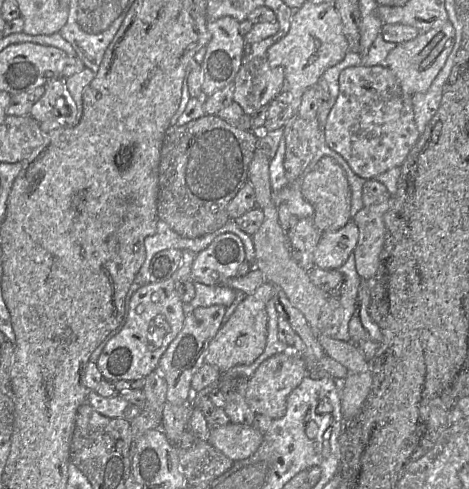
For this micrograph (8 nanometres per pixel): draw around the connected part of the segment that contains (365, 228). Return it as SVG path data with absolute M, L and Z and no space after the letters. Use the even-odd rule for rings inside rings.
M389 199L363 206L352 217L358 228L357 244L352 254L357 273L364 281L372 281L377 275L379 256L385 240L384 214L389 206Z

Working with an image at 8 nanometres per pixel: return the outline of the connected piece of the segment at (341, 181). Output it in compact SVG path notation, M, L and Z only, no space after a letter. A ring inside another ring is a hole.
M329 156L322 157L301 180L301 194L313 207L312 219L321 231L335 231L351 220L351 189L342 167Z

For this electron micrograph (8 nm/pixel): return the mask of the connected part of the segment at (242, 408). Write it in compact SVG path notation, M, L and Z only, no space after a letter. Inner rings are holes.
M221 373L218 389L225 399L224 411L230 423L239 425L252 425L256 414L248 406L245 394L249 378L240 375L227 375Z

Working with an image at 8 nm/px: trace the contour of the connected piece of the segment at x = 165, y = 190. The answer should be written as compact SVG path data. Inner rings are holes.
M205 114L204 116L181 126L170 125L165 132L160 156L159 192L157 201L159 219L163 220L178 235L189 239L207 235L223 227L230 220L227 211L229 203L237 195L241 188L249 182L249 166L257 148L258 133L260 132L253 132L252 130L243 130L237 128L221 119L217 115L209 114Z

